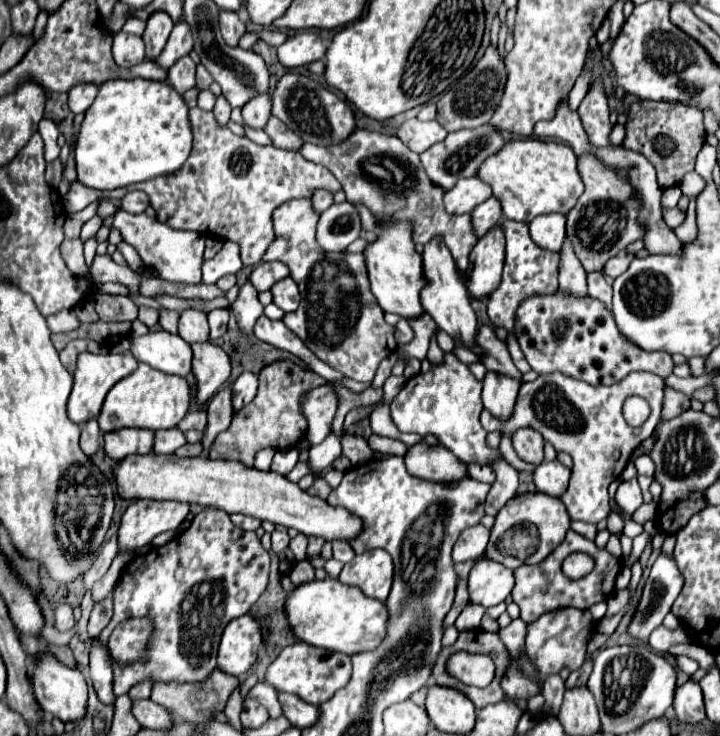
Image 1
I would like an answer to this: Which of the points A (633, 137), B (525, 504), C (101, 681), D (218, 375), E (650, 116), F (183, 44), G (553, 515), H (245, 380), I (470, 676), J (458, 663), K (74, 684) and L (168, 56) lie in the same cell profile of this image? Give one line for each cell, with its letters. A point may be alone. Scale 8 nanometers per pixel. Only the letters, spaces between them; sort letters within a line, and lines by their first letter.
A E
B G
C
D
F L
H
I J
K

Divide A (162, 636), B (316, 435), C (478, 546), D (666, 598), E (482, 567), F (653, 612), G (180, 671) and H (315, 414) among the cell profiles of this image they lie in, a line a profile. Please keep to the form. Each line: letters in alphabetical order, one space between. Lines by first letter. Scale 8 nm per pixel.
A G
B H
C
D F
E

